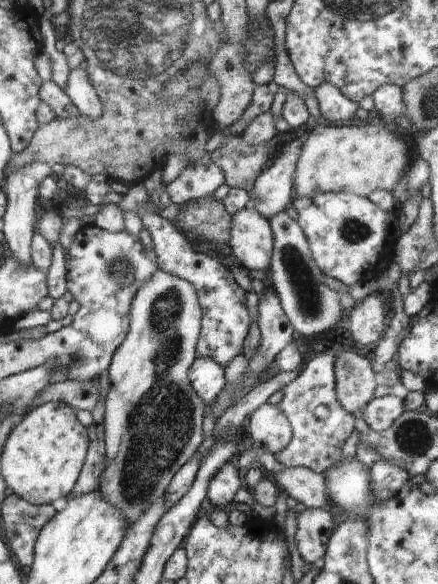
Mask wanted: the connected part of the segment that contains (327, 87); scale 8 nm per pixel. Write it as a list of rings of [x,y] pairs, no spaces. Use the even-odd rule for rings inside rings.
[[[329,83],[320,84],[314,89],[314,96],[319,103],[322,114],[321,121],[333,124],[337,120],[351,120],[355,117],[355,111],[359,108],[357,103],[350,101],[341,91]]]

